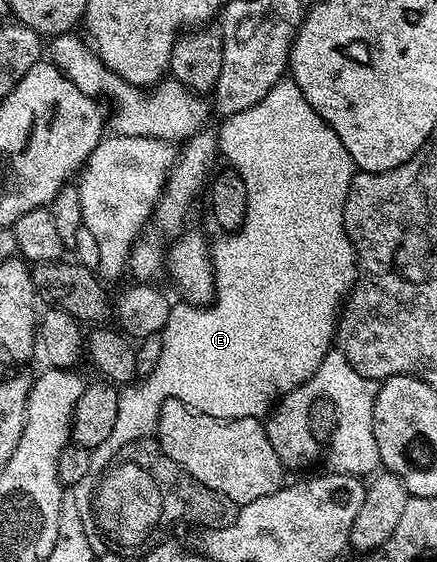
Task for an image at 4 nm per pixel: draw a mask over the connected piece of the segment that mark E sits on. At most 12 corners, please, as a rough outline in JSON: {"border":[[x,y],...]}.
{"border":[[292,81],[221,120],[246,216],[173,304],[94,475],[166,399],[265,416],[358,277],[348,149]]}

